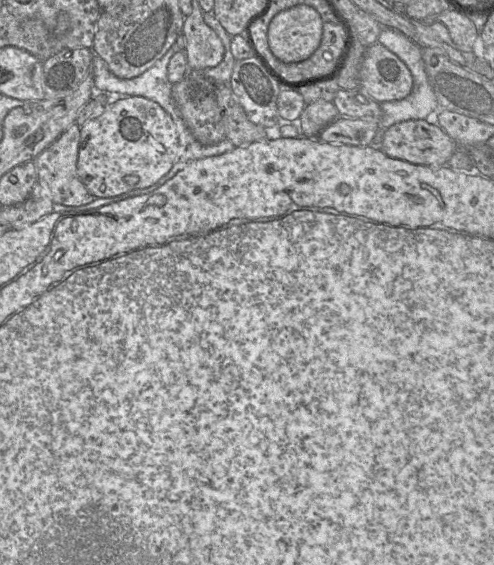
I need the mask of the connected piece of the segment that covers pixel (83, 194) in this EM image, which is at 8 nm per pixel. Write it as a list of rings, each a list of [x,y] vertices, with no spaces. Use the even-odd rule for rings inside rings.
[[[74,123],[34,160],[38,179],[46,184],[50,197],[55,204],[84,206],[96,198],[88,192],[77,174],[79,144],[80,127]]]

